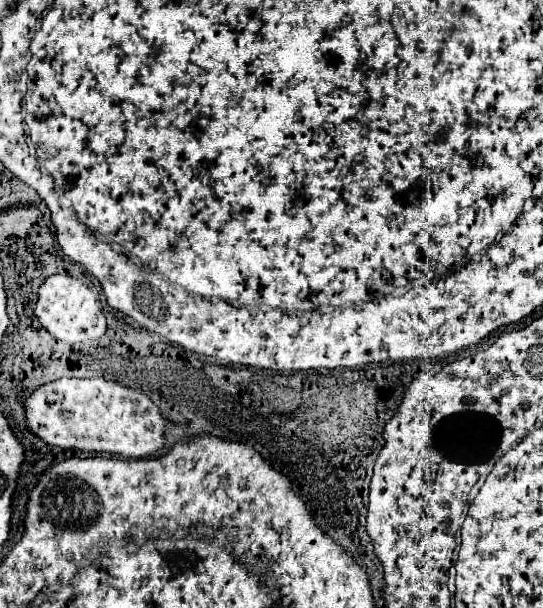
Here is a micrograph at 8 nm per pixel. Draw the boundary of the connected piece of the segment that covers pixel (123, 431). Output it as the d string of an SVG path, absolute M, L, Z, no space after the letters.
M62 377L40 385L26 399L24 411L28 431L52 447L108 453L126 459L150 457L164 447L166 421L158 407L144 393L136 393L104 377Z

